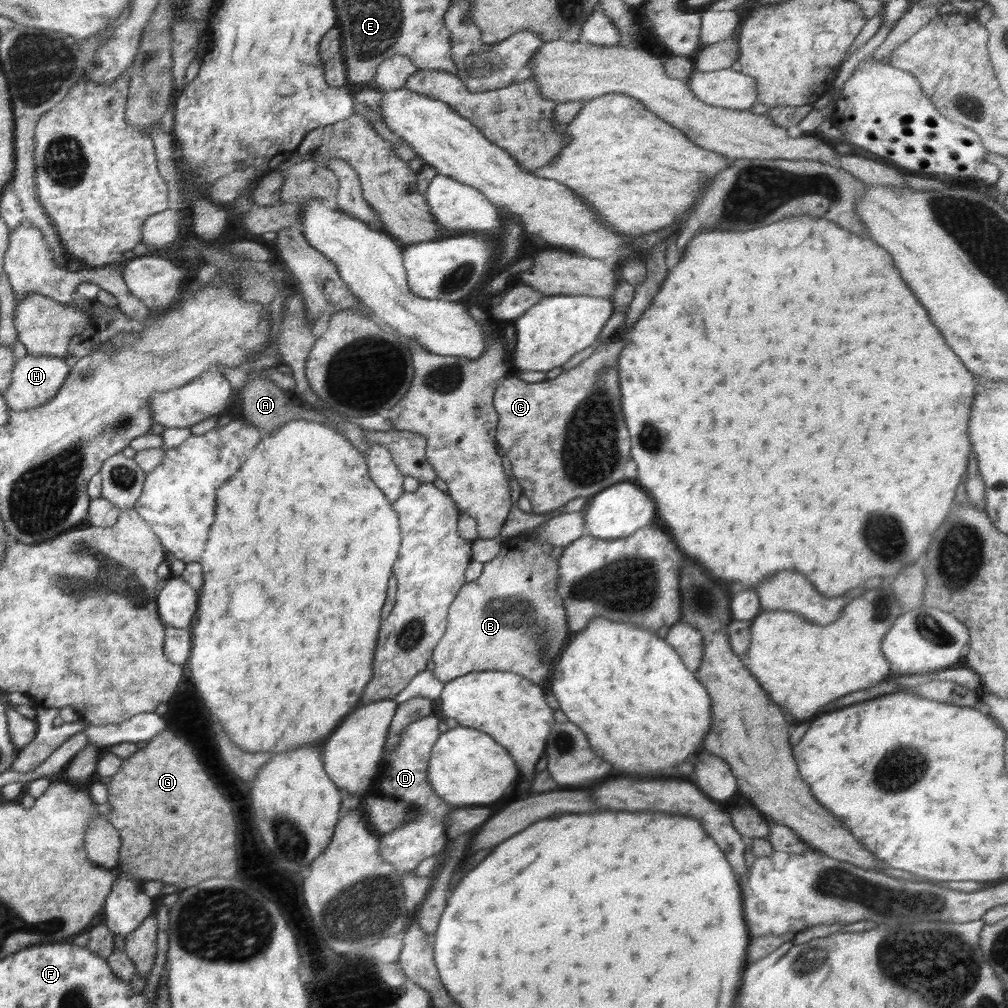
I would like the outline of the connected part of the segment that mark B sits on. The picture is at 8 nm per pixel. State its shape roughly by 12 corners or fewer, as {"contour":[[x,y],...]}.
{"contour":[[532,533],[449,606],[431,656],[447,683],[541,686],[571,633],[555,548]]}

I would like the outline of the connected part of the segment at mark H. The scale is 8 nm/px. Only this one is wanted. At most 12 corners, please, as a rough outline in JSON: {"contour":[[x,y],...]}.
{"contour":[[25,355],[3,394],[28,411],[57,394],[69,376],[63,358]]}

